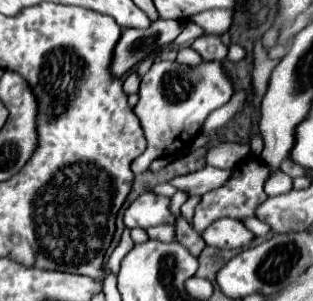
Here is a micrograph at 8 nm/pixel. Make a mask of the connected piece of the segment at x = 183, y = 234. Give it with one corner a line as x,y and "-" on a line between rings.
180,218
180,222
176,224
176,242
180,242
182,246
186,246
190,250
190,254
194,254
196,258
200,256
200,252
204,250
204,240
198,238
198,234
194,234
194,228
184,220

